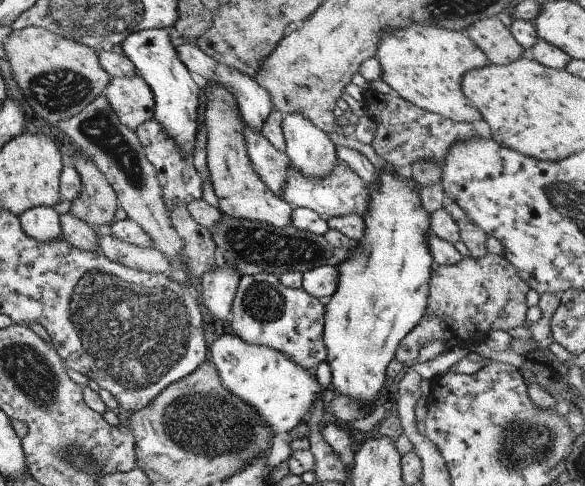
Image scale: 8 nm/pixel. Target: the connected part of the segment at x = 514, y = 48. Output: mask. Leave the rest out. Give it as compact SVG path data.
M498 17L476 21L463 32L484 51L490 64L510 65L528 56L528 51L514 39L509 27Z

